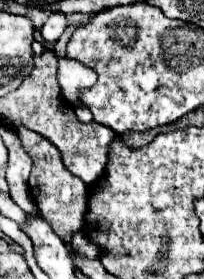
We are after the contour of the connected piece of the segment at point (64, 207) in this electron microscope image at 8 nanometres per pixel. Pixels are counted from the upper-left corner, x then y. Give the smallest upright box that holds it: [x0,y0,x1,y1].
[16,129,86,243]

